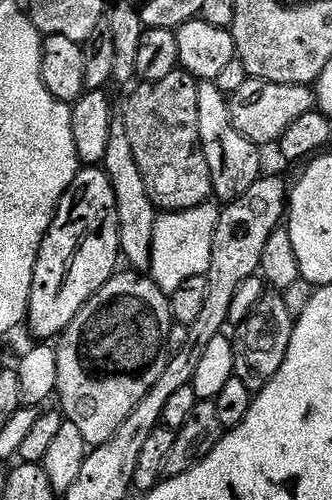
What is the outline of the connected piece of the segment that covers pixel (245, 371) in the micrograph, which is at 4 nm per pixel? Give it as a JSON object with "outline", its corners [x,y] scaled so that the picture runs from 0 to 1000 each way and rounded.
{"outline":[[[804,582],[771,606],[771,614],[735,638],[729,650],[714,652],[717,674],[702,676],[705,686],[705,752],[768,788],[786,782],[843,742],[843,726],[855,726],[855,710],[867,710],[867,686],[880,686],[892,636],[867,622],[855,608],[849,586]]]}

